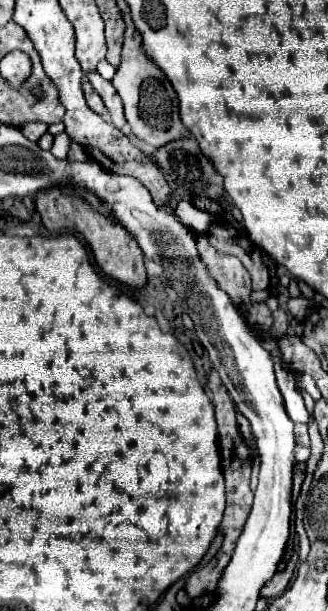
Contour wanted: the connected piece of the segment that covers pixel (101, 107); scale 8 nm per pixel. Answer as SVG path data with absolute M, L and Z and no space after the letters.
M84 81L84 83L82 83L82 87L84 87L84 97L86 97L86 103L88 103L88 107L90 107L92 111L96 111L98 115L106 117L106 115L108 115L108 109L106 109L106 105L102 103L100 95L98 95L98 93L92 89L92 85L90 85L88 81Z

